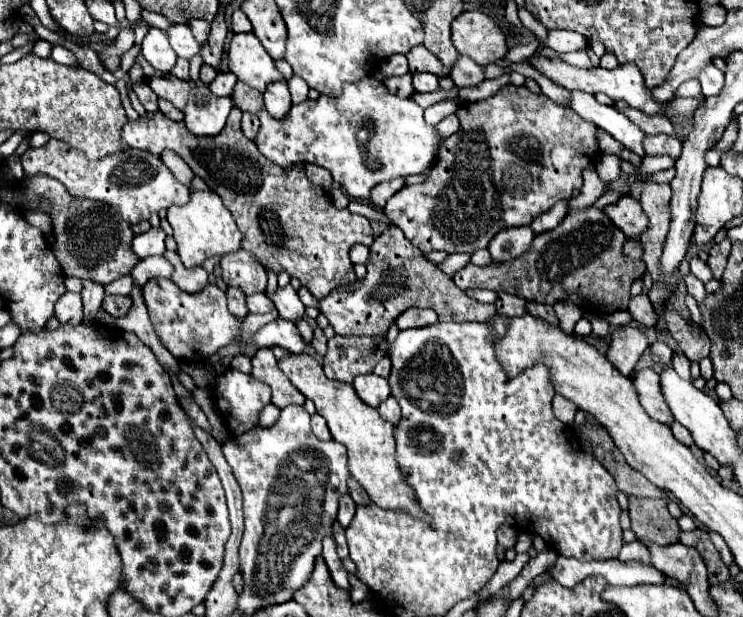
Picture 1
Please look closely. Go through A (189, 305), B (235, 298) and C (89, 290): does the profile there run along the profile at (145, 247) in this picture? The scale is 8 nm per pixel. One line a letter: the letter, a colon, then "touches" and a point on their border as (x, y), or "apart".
A: apart
B: apart
C: apart

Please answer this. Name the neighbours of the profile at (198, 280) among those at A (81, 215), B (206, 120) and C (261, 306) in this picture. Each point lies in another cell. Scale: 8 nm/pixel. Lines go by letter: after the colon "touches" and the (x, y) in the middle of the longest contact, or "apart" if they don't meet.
A: apart
B: apart
C: apart

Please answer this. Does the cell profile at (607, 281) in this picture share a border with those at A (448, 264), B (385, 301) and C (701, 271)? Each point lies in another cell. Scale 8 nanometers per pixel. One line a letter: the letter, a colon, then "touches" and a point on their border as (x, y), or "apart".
A: touches (460, 268)
B: touches (455, 283)
C: apart

